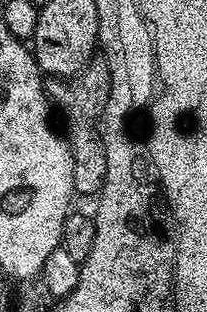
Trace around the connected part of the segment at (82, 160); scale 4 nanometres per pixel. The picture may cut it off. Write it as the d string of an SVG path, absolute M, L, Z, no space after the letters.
M95 57L87 63L83 71L74 78L50 77L45 80L46 94L53 106L62 110L66 118L64 138L70 145L72 161L72 185L79 196L97 196L105 183L108 161L105 159L105 147L102 144L100 120L102 110L108 105L108 93L112 89L110 70L105 58Z

